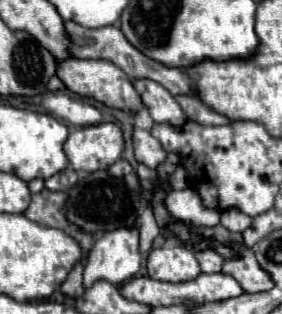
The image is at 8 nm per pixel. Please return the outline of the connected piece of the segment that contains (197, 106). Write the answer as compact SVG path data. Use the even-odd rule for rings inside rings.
M181 95L181 97L177 97L177 101L179 101L179 105L183 107L183 111L185 111L185 115L187 115L189 119L199 121L199 123L203 123L203 125L229 125L229 123L233 123L229 117L225 117L225 115L209 109L207 105L203 105L203 103L201 103L199 99L195 99L195 97L185 97L185 95Z

